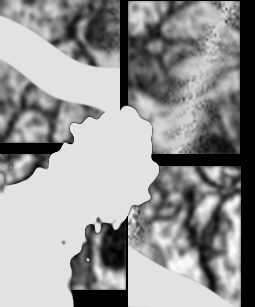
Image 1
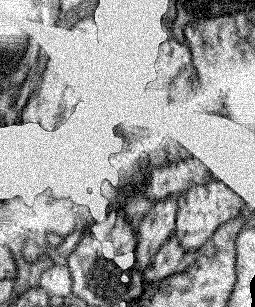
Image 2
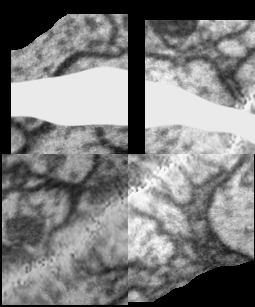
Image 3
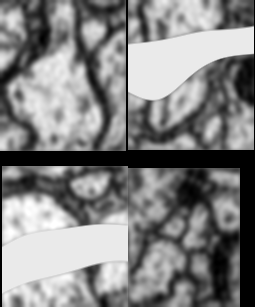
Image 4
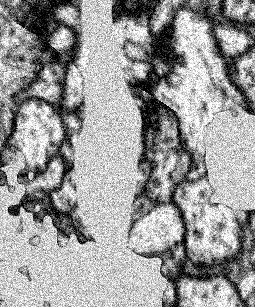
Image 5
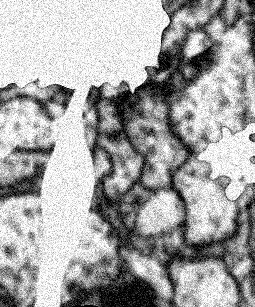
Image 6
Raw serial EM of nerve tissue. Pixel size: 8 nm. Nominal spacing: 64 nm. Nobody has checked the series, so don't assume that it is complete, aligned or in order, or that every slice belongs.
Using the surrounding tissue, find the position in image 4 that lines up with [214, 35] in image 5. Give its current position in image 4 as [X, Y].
[79, 20]

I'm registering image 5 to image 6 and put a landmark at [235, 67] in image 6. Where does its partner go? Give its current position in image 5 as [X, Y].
[204, 61]

